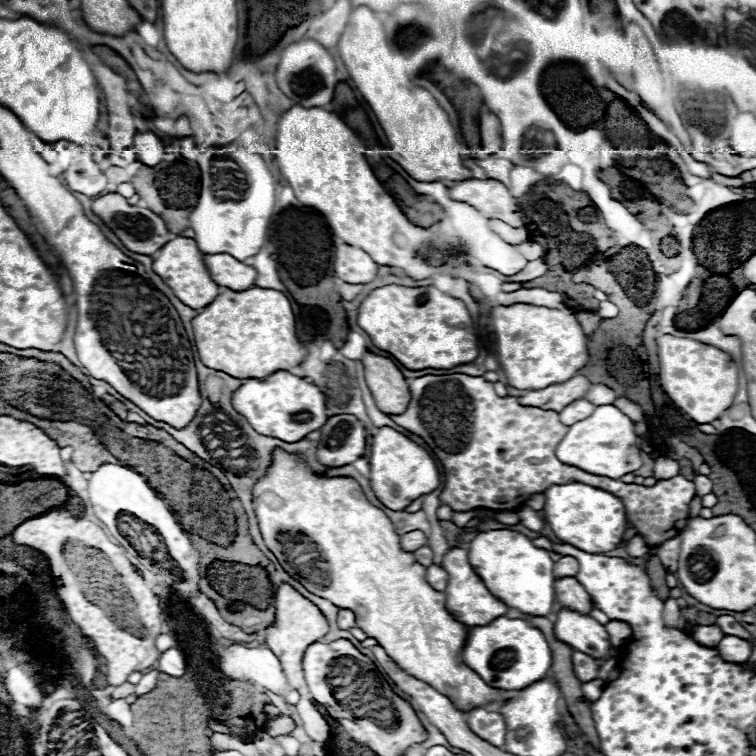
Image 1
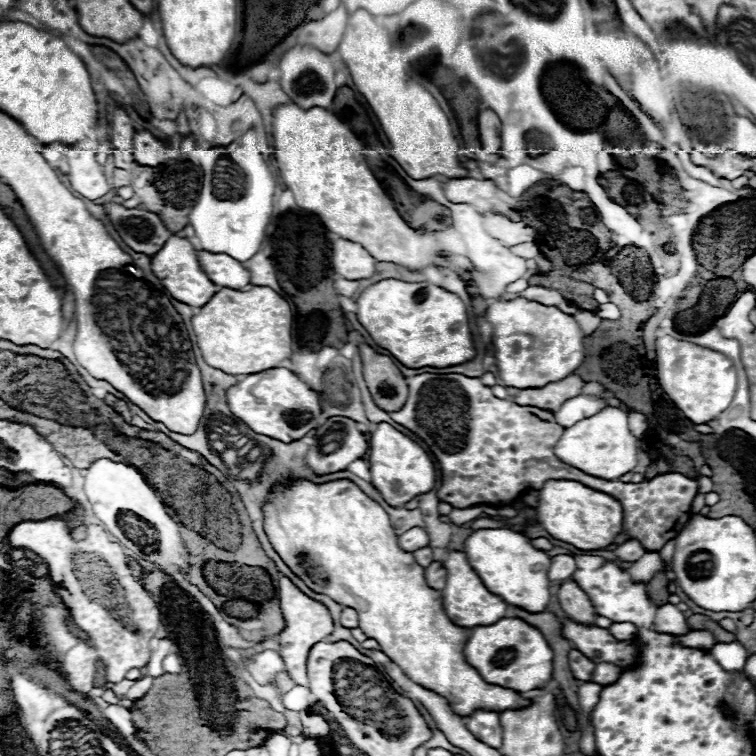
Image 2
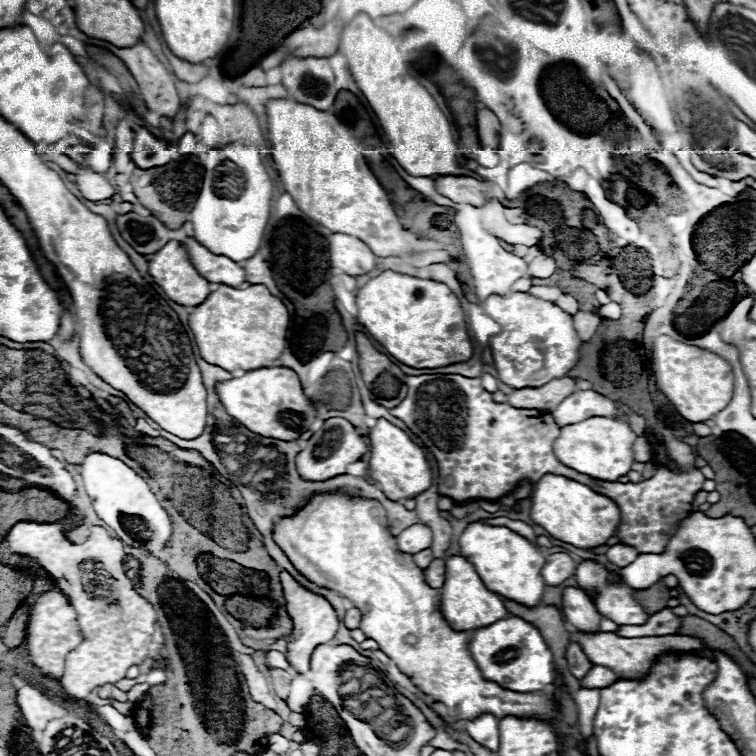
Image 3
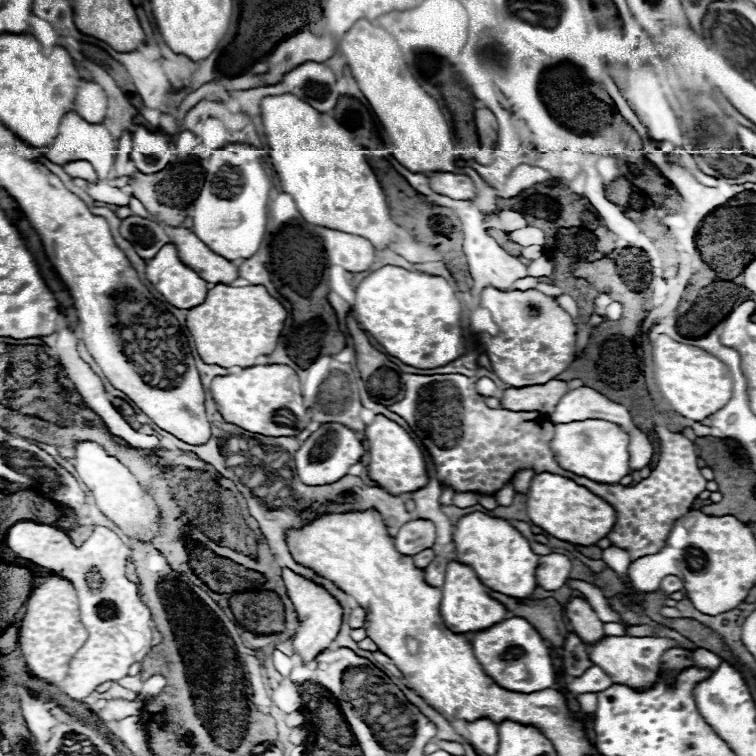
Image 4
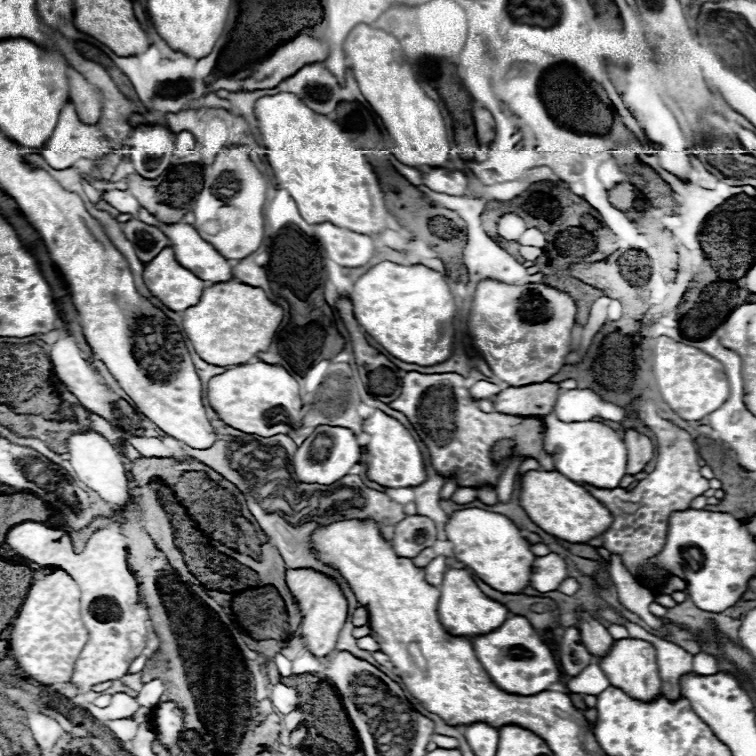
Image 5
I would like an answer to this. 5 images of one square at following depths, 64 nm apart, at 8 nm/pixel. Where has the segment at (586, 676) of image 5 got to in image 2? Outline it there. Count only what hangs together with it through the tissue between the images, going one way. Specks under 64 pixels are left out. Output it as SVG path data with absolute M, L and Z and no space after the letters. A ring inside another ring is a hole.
M600 662L598 666L596 666L596 670L594 670L594 676L592 676L592 682L598 682L598 684L602 684L602 686L608 686L608 684L612 684L612 682L616 682L618 678L620 678L620 668L618 666L614 666L614 664L610 664L610 662Z

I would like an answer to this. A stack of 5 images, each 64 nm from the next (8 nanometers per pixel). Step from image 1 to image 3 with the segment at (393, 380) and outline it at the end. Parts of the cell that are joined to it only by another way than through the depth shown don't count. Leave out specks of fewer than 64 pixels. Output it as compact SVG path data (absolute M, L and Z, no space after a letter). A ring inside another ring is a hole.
M356 332L356 348L358 348L358 356L360 356L360 372L368 386L372 386L380 374L392 374L396 380L402 382L402 378L404 378L402 370L396 364L392 364L388 356L380 354L372 346L372 342L366 338L366 334Z

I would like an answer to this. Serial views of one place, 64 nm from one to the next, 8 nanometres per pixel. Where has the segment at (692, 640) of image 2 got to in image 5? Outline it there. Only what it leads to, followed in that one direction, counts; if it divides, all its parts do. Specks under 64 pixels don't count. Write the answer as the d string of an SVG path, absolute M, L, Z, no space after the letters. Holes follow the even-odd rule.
M640 638L614 640L608 654L602 656L602 658L596 658L596 664L604 670L604 674L608 676L612 686L622 688L632 698L652 700L662 690L662 684L660 684L660 678L658 678L658 666L656 666L656 648L646 640L640 640Z

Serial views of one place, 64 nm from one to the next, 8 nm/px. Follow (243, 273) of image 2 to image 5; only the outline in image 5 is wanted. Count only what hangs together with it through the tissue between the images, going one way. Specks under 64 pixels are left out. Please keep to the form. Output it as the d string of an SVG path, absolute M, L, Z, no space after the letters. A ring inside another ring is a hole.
M142 210L142 220L158 226L170 240L176 254L176 260L192 270L198 278L206 282L228 282L232 280L232 266L224 256L220 256L212 244L200 238L200 234L190 224L162 224L154 220L146 210Z

